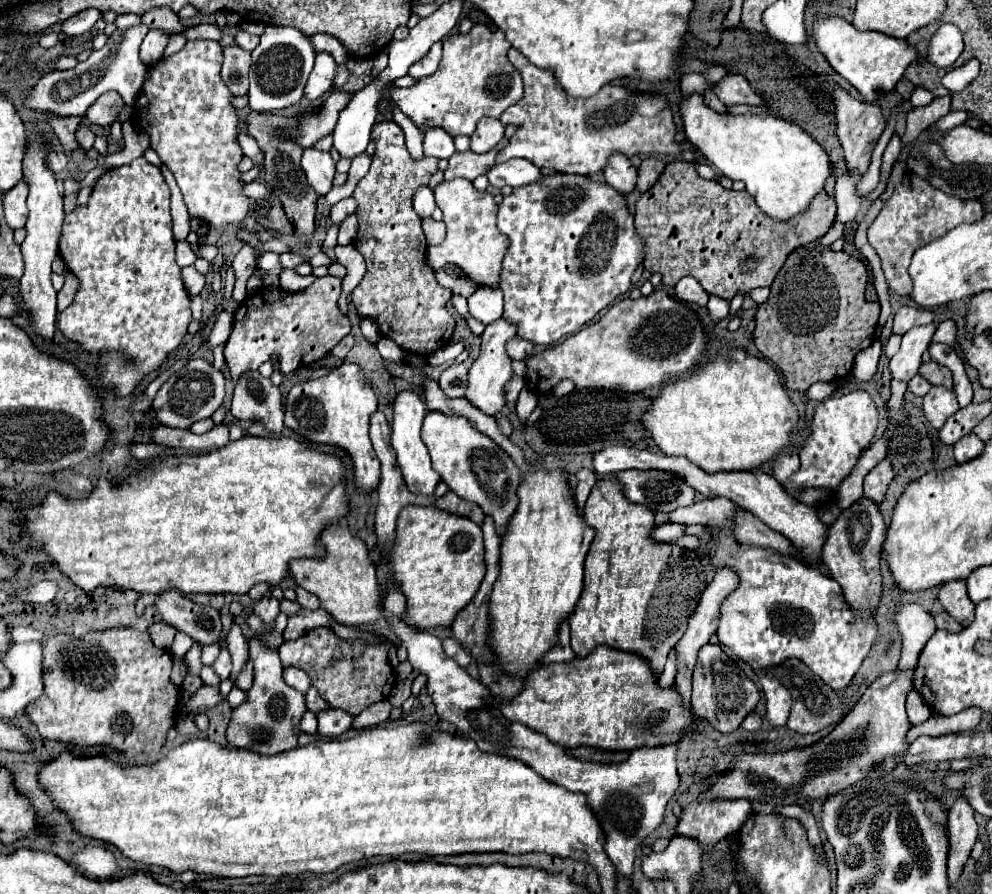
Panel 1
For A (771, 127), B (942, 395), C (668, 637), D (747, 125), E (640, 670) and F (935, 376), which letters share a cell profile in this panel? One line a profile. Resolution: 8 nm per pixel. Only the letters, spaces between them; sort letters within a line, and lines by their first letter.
A D
B
C
E
F

